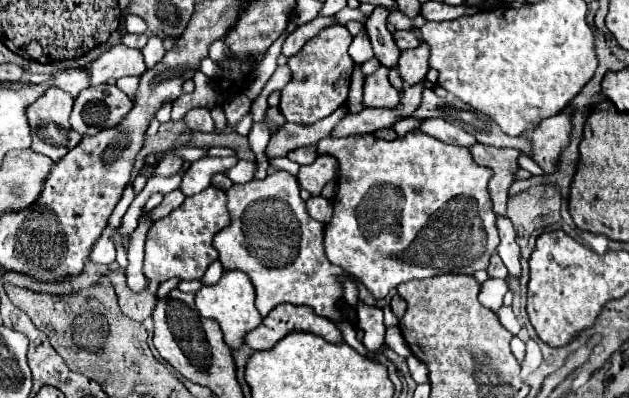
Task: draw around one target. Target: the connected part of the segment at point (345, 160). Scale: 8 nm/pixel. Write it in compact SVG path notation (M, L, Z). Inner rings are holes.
M419 129L395 141L379 139L373 133L343 139L325 137L319 141L317 149L319 153L331 153L339 163L339 189L333 197L333 217L325 227L325 255L333 265L343 267L361 281L375 299L387 297L391 289L411 279L427 279L445 273L473 275L479 269L487 269L499 245L497 217L487 189L493 171L477 165L469 149L447 145ZM367 193L373 193L369 201L365 201Z

